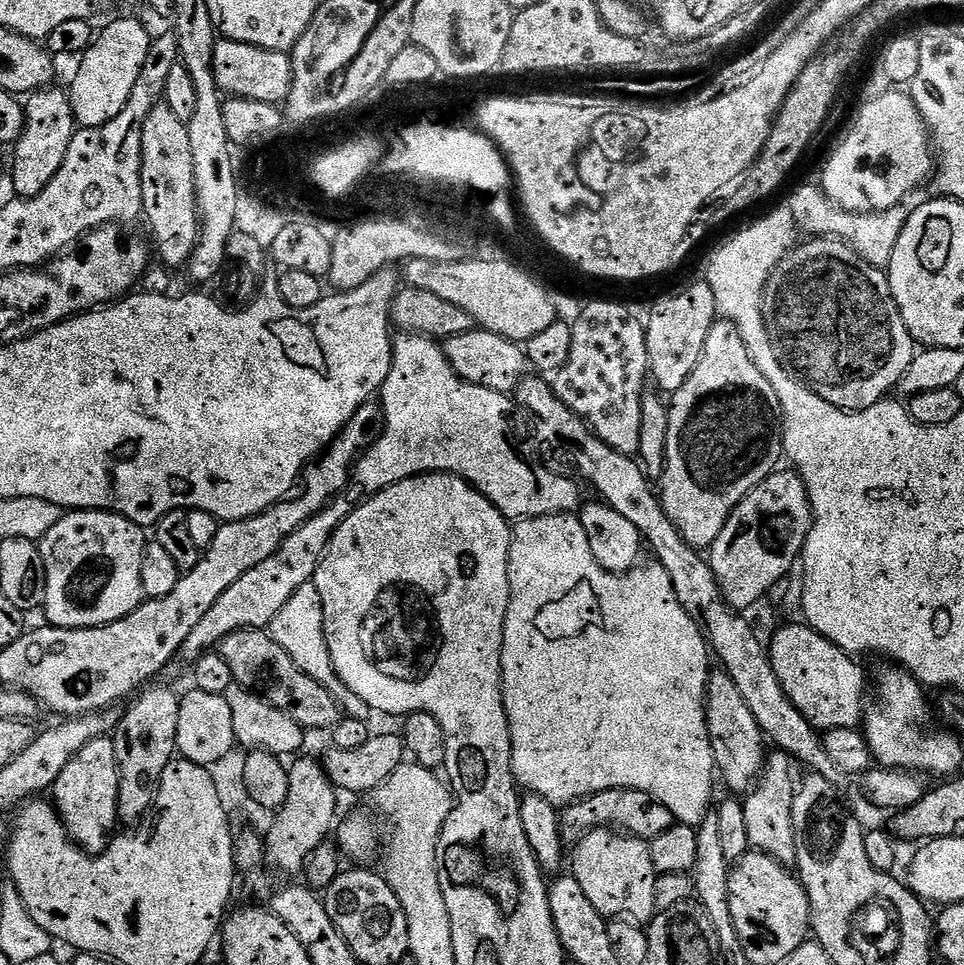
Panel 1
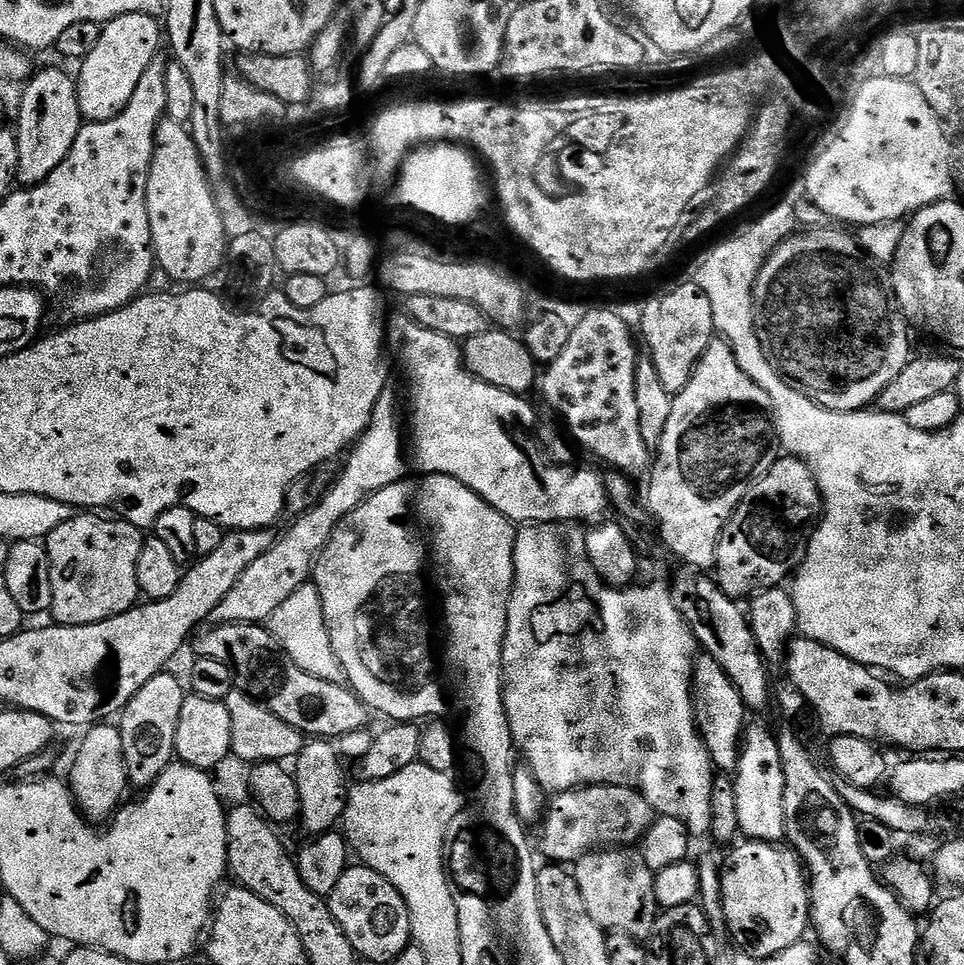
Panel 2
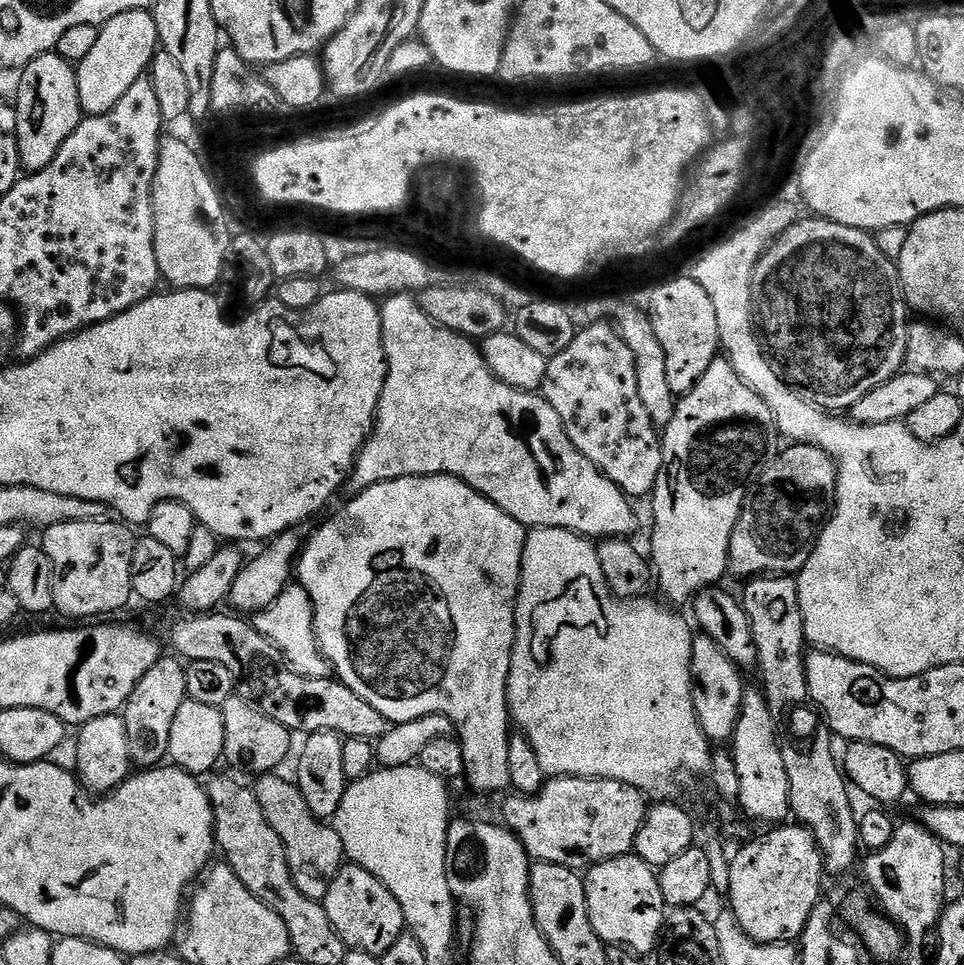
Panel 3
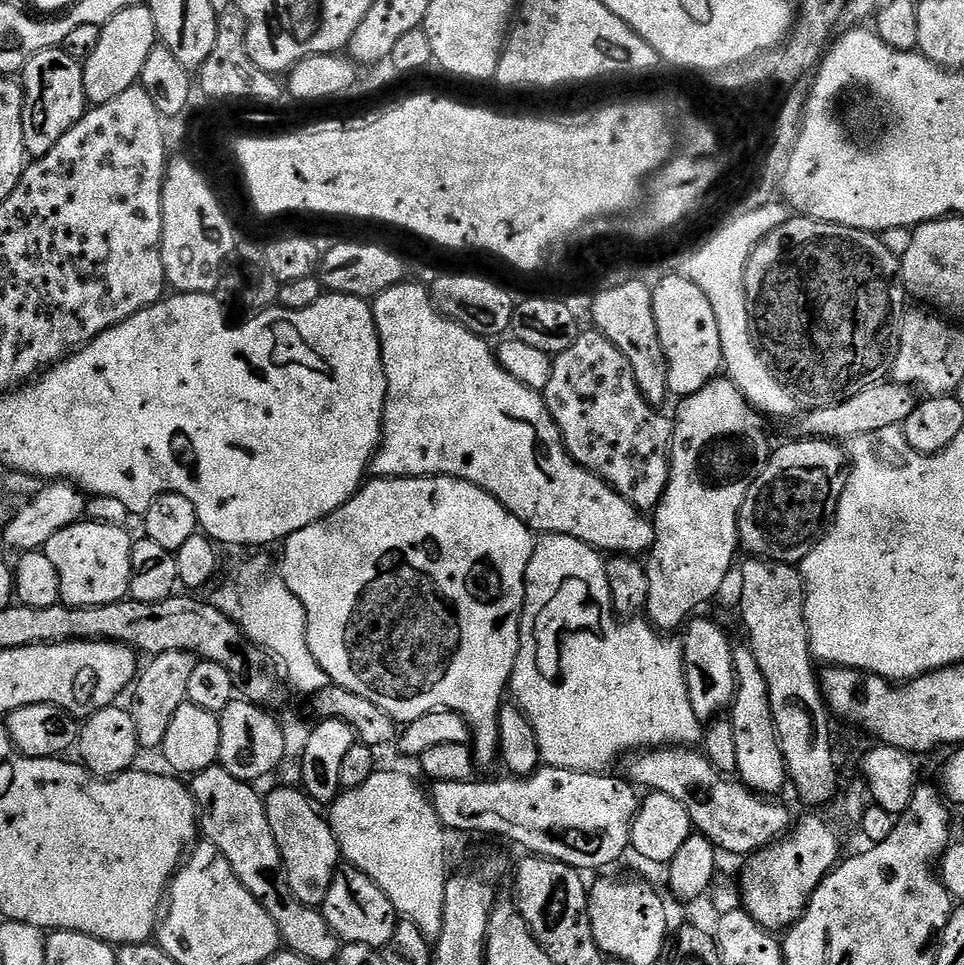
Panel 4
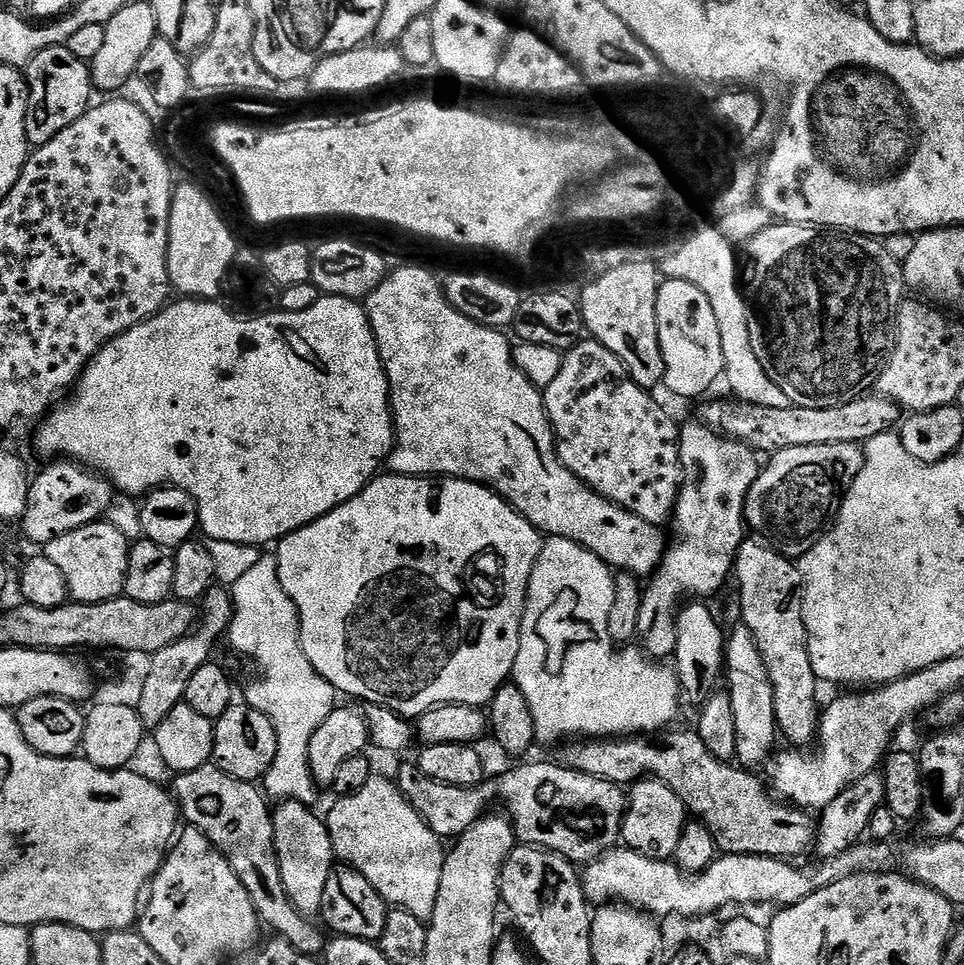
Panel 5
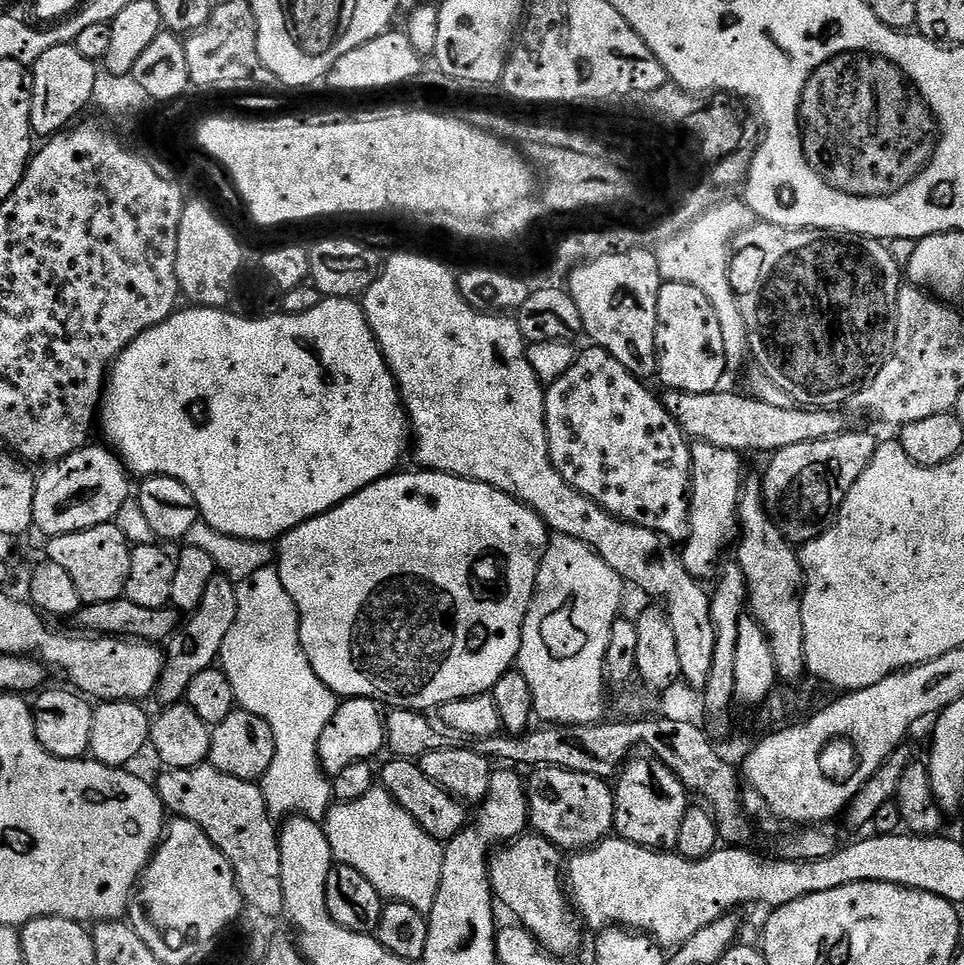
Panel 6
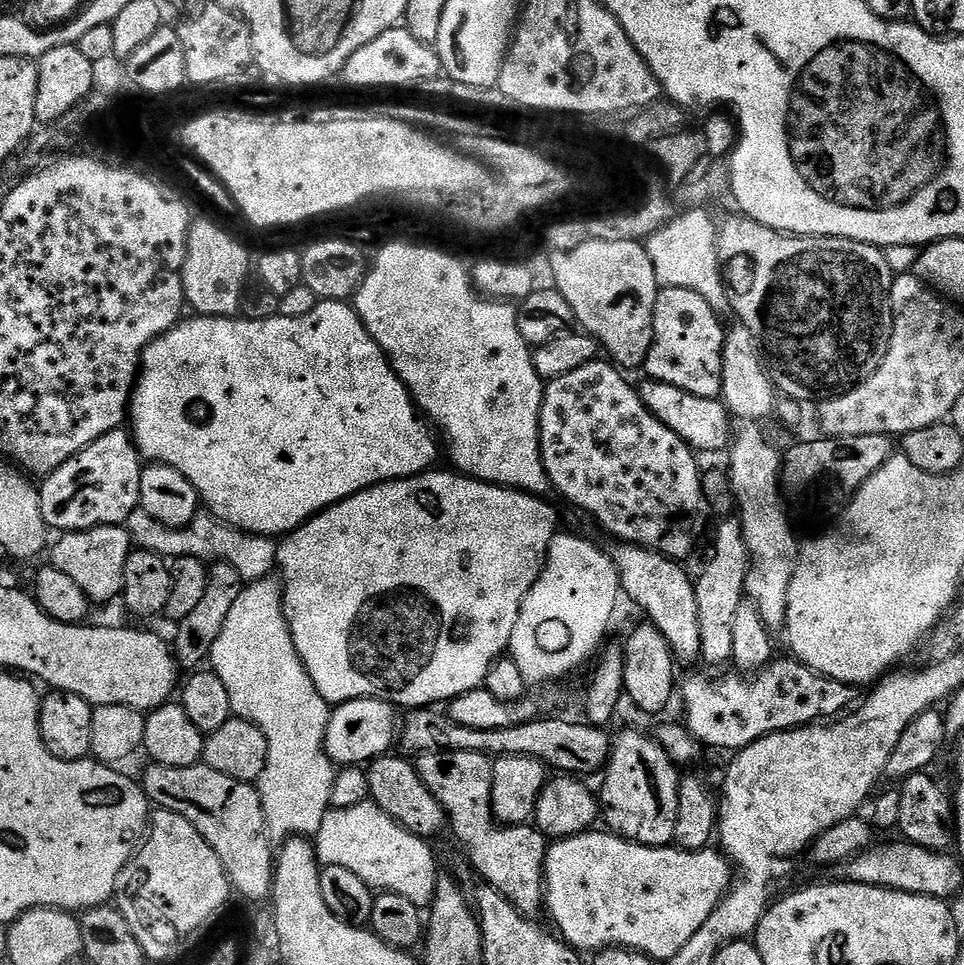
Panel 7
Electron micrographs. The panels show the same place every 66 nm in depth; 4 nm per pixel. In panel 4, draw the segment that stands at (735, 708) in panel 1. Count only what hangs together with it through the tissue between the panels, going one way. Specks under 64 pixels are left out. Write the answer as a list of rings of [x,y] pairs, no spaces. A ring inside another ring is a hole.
[[[692,618],[687,621],[683,629],[682,643],[684,645],[684,677],[690,694],[690,706],[694,714],[701,722],[711,722],[721,715],[723,710],[731,709],[732,700],[736,696],[736,671],[734,670],[734,658],[732,657],[733,641],[728,641],[728,636],[712,620],[696,620]]]

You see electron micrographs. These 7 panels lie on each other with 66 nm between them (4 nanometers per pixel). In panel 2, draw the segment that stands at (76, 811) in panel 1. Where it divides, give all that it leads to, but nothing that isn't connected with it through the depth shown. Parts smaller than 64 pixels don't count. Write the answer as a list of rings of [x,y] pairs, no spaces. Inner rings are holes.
[[[112,722],[93,724],[84,734],[84,741],[81,742],[80,749],[76,752],[76,761],[72,764],[72,796],[85,820],[108,822],[121,807],[125,799],[124,791],[129,791],[130,788],[126,774],[126,758],[122,758],[122,734],[119,727]]]

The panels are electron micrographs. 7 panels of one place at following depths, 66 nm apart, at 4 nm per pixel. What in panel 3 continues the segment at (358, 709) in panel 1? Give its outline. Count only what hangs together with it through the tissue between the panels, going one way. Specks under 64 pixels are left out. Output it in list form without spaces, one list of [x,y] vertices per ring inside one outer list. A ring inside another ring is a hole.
[[[298,582],[289,584],[286,590],[282,590],[282,594],[278,594],[278,598],[274,598],[274,602],[270,602],[270,606],[255,613],[254,623],[257,630],[283,654],[288,667],[303,676],[329,679],[329,662],[320,649],[320,643],[316,641],[314,606],[310,602],[310,594],[306,594]]]

